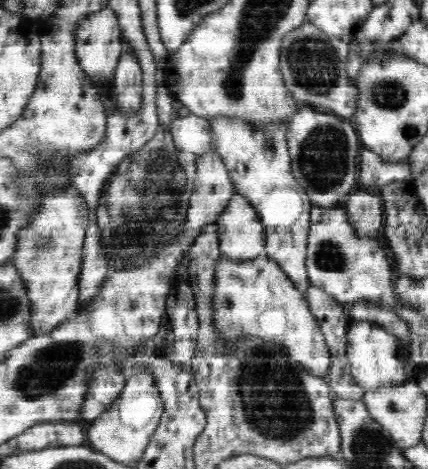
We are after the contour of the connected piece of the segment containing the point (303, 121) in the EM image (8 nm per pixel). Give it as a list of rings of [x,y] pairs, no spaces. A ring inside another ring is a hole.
[[[299,107],[299,110],[288,120],[287,143],[288,156],[291,158],[291,172],[296,182],[308,195],[309,202],[314,206],[330,208],[343,203],[350,189],[358,184],[360,164],[359,156],[363,146],[355,125],[348,119],[338,117],[333,113],[325,113],[312,107]]]

